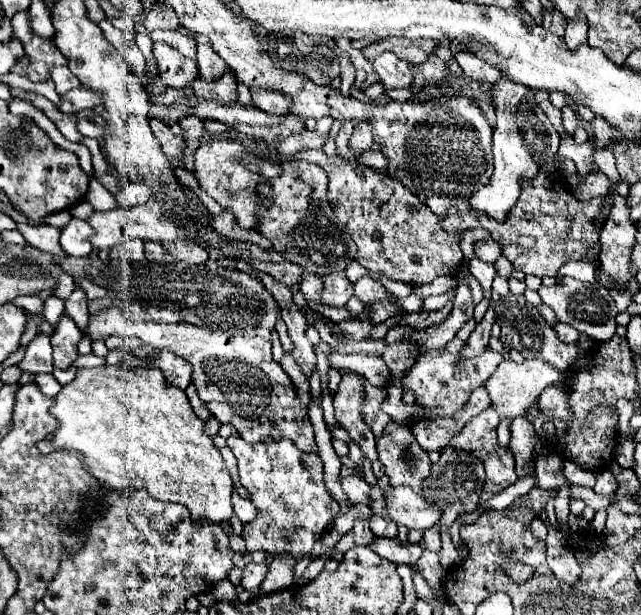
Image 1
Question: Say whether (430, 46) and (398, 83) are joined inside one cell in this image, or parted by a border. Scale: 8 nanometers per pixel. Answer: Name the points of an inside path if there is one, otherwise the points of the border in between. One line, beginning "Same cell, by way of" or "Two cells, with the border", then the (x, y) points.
Two cells, with the border (373, 62), (380, 53), (391, 51), (400, 59), (404, 59), (404, 61), (413, 66)

